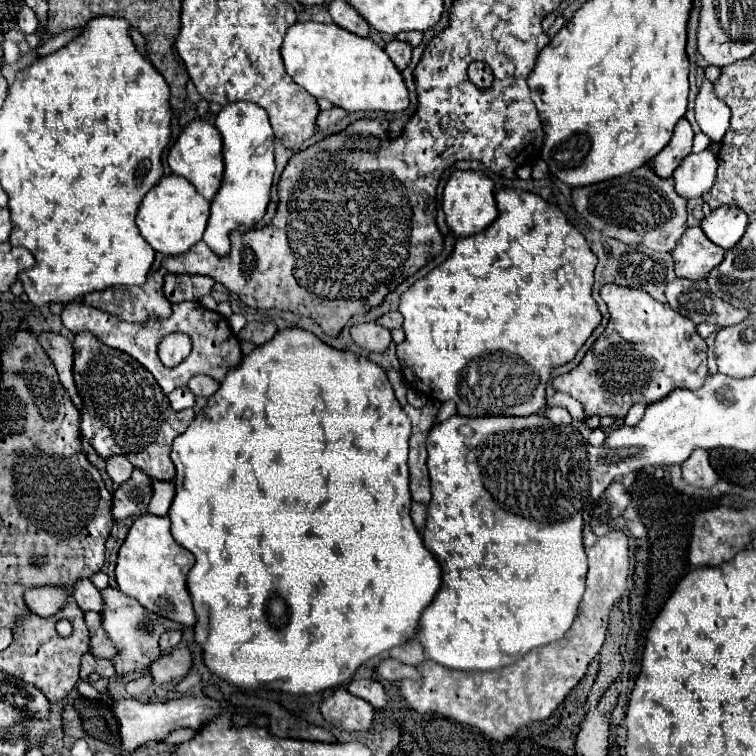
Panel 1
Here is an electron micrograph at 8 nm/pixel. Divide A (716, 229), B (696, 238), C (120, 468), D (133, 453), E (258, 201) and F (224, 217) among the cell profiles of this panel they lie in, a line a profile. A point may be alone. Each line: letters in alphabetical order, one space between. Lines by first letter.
A
B
C
D
E F

